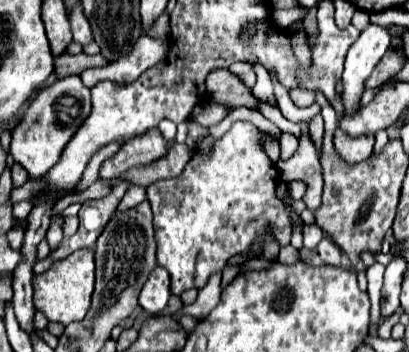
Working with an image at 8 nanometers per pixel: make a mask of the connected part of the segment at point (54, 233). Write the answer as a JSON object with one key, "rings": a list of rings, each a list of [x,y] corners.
{"rings":[[[55,216],[53,224],[49,226],[49,232],[47,232],[47,242],[49,242],[49,246],[51,246],[51,252],[55,252],[55,248],[59,248],[59,242],[63,240],[61,226],[63,226],[63,220],[61,220],[59,216]]]}

